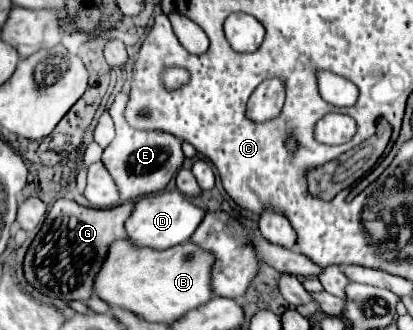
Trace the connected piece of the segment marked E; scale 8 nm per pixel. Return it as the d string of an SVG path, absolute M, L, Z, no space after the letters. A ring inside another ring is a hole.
M118 93L114 103L110 105L110 115L116 125L116 137L102 153L102 163L108 169L108 173L112 175L112 179L116 181L122 203L138 199L142 195L162 191L184 163L180 139L176 139L174 135L168 135L164 131L142 131L142 129L132 129L128 125L124 113L120 113L120 111L124 111L126 103L128 103L128 95Z

